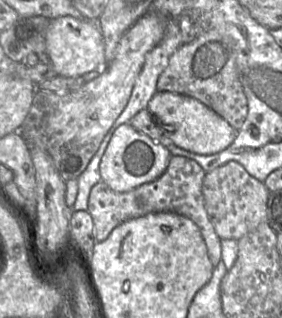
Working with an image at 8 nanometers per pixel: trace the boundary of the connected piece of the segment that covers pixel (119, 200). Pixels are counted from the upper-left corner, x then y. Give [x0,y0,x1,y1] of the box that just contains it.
[88,156,222,267]

